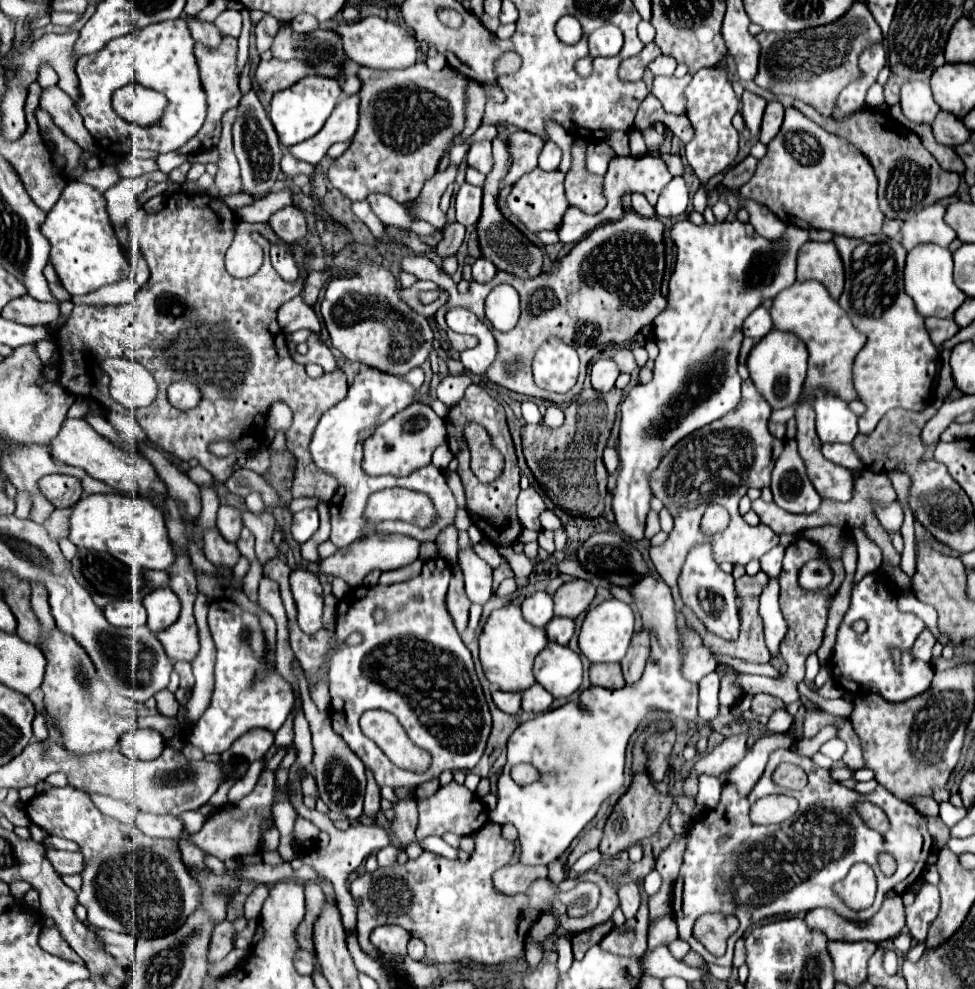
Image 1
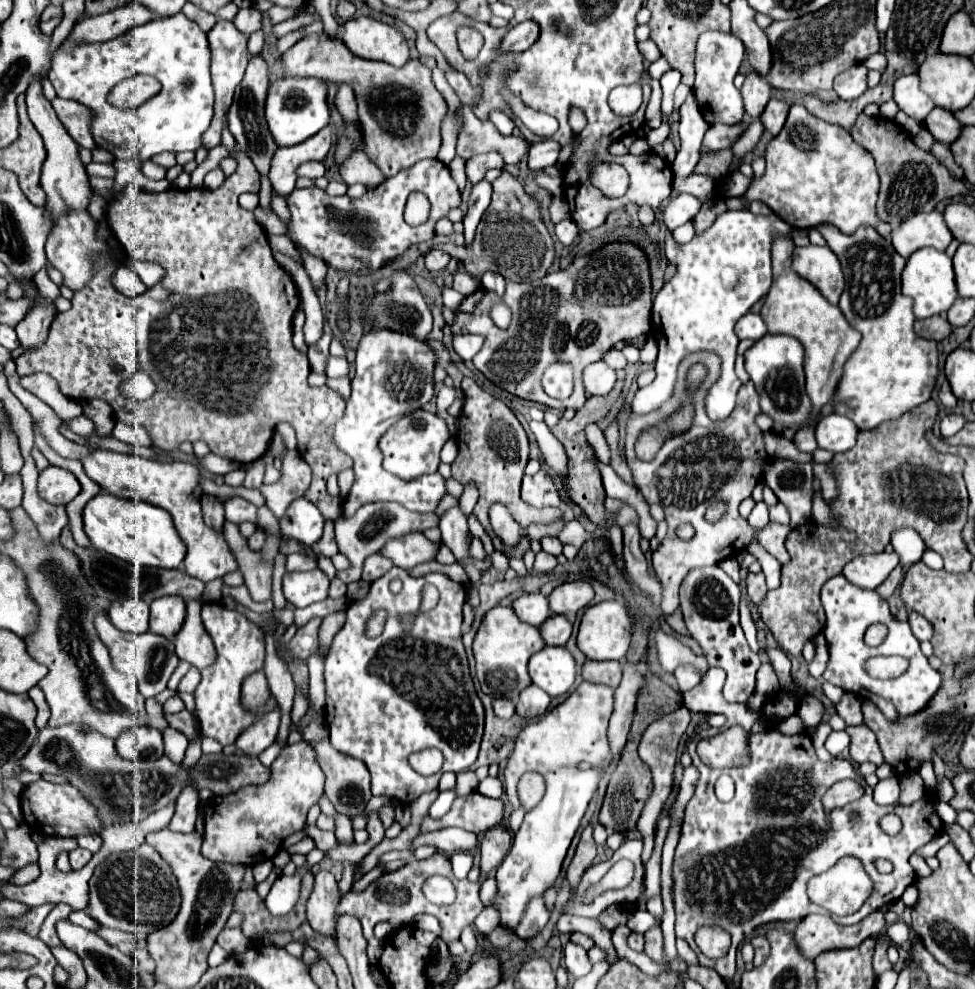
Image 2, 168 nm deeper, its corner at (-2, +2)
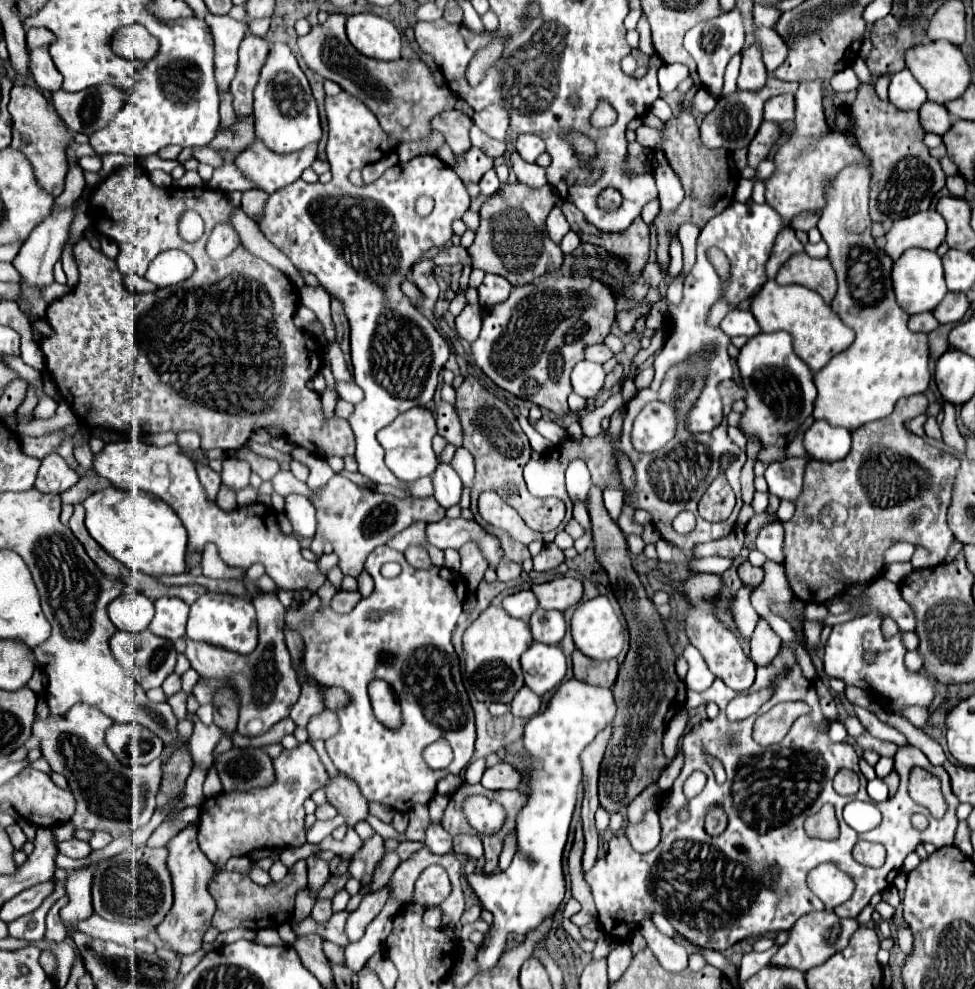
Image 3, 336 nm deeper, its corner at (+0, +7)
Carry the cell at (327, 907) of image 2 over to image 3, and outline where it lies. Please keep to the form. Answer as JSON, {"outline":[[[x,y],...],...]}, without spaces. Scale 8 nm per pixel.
{"outline":[[[310,855],[306,859],[308,863],[308,889],[312,893],[312,899],[318,899],[320,889],[328,883],[330,879],[330,869],[328,869],[328,861],[318,859],[314,855]]]}

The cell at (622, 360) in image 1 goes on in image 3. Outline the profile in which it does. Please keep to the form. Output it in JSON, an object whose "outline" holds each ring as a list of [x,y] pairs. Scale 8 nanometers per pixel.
{"outline":[[[604,343],[602,345],[594,345],[594,347],[588,347],[588,355],[592,357],[590,361],[594,361],[594,363],[606,363],[608,359],[614,357],[614,353]]]}

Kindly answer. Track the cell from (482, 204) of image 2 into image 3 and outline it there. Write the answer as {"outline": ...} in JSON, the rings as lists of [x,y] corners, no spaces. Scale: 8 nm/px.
{"outline":[[[490,169],[482,179],[480,179],[480,193],[486,197],[492,196],[500,189],[500,181],[496,177],[496,171]]]}

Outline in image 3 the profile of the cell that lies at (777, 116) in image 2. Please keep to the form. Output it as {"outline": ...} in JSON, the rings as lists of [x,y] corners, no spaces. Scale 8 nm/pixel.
{"outline":[[[776,95],[764,105],[764,119],[774,123],[784,123],[794,119],[794,97],[792,95]]]}

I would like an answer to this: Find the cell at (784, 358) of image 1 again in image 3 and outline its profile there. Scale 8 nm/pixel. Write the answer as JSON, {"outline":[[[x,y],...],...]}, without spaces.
{"outline":[[[786,331],[758,333],[748,339],[738,355],[738,369],[746,389],[748,409],[742,413],[742,429],[760,439],[762,447],[778,445],[788,447],[796,429],[812,415],[816,401],[816,387],[812,371],[800,361],[792,347],[792,335]]]}

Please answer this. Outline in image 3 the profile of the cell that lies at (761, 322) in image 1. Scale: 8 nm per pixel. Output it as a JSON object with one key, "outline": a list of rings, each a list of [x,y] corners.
{"outline":[[[732,309],[720,323],[720,329],[728,335],[728,337],[736,337],[736,335],[744,335],[744,337],[754,337],[760,333],[758,321],[754,319],[754,315],[750,311],[740,311],[740,309]]]}

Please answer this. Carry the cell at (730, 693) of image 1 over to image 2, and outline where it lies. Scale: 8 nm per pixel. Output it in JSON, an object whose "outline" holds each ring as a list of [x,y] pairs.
{"outline":[[[718,566],[694,568],[680,586],[680,610],[684,614],[686,628],[692,640],[700,644],[708,664],[726,670],[728,678],[724,684],[724,698],[730,702],[746,702],[754,694],[756,672],[760,668],[760,658],[756,652],[752,652],[740,628],[738,602],[738,584]]]}

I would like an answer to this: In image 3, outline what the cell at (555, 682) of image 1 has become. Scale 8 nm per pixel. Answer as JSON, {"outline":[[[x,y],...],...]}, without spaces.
{"outline":[[[534,643],[522,655],[524,683],[538,695],[556,689],[566,675],[566,657],[558,645]]]}

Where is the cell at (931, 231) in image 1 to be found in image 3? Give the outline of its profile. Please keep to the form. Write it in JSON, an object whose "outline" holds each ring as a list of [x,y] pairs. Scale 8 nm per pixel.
{"outline":[[[936,209],[920,211],[910,217],[904,217],[892,225],[886,233],[884,251],[890,257],[898,259],[910,247],[922,247],[936,251],[946,237],[946,223]]]}

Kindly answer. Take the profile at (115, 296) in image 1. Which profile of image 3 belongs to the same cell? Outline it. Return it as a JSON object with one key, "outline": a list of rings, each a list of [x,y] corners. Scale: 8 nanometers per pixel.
{"outline":[[[128,275],[124,277],[126,289],[130,289],[130,293],[148,293],[148,291],[156,291],[156,285],[152,285],[150,281],[146,281],[140,275]]]}

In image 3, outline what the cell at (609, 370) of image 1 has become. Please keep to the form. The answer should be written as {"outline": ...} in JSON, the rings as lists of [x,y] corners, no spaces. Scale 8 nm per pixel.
{"outline":[[[580,361],[572,371],[572,387],[584,399],[592,399],[604,385],[604,369],[592,361]]]}

